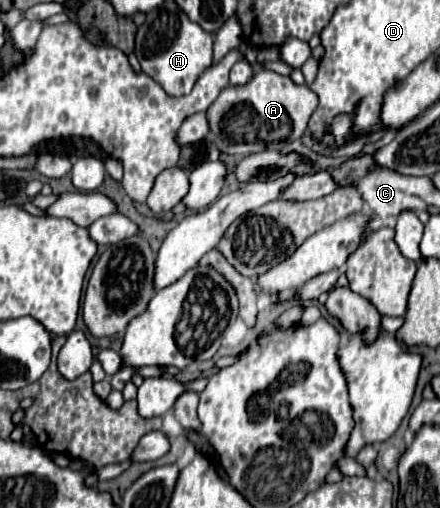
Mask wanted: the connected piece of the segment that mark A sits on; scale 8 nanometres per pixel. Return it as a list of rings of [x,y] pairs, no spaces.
[[[261,69],[245,85],[229,85],[207,107],[209,135],[227,155],[249,155],[265,149],[283,149],[307,131],[307,121],[317,109],[317,95],[307,85],[295,85],[289,77]]]

